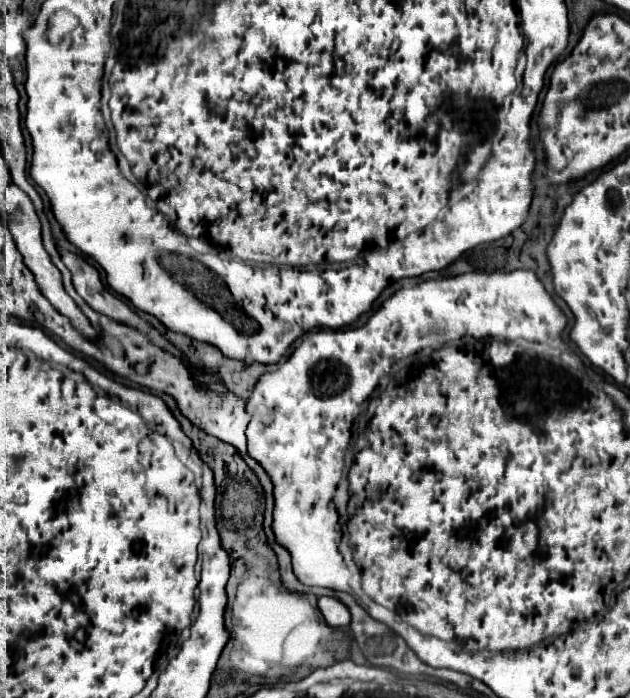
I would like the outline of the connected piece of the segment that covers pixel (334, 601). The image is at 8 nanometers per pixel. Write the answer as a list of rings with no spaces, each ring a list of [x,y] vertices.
[[[322,596],[318,600],[318,608],[324,614],[324,620],[328,622],[328,626],[334,628],[344,628],[350,624],[350,610],[348,606],[340,604],[338,598],[330,598],[330,596]]]

